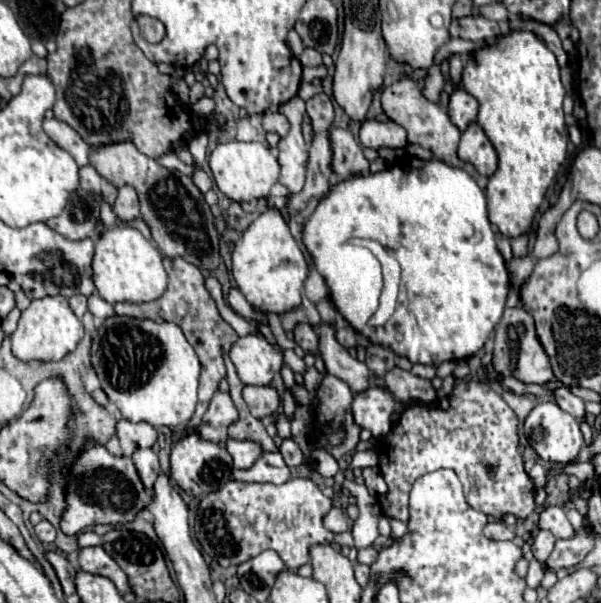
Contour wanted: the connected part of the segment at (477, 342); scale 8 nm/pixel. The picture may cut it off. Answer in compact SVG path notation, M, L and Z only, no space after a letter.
M412 156L382 172L352 176L348 180L342 180L340 184L334 184L326 194L326 198L318 202L316 210L306 220L302 230L302 242L308 248L316 270L320 270L322 276L326 278L324 272L328 250L334 250L334 246L342 242L350 242L350 246L359 246L356 242L353 243L354 239L380 242L400 262L402 268L398 306L384 326L372 328L366 324L368 318L374 314L374 308L358 310L346 304L336 306L338 312L344 316L344 320L350 322L350 326L356 332L360 332L374 344L390 348L398 356L406 356L412 364L420 362L430 366L438 366L442 362L466 360L484 346L494 326L502 318L506 296L510 290L510 276L506 270L506 262L496 246L496 232L488 220L486 196L466 170L452 168L440 160L420 160Z

